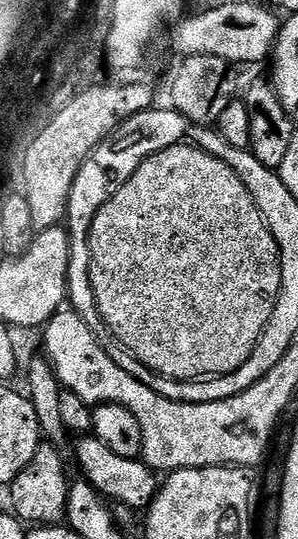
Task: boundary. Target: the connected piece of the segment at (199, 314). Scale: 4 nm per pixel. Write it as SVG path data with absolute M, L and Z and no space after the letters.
M186 143L174 145L153 154L141 162L131 178L117 194L105 202L100 212L92 220L91 232L88 234L89 278L92 280L93 298L98 308L103 309L104 320L111 324L117 338L122 338L151 364L158 368L160 376L170 380L197 380L212 376L224 376L237 370L253 354L269 318L273 314L273 306L277 306L277 298L281 290L281 258L277 250L277 242L267 229L261 210L253 202L249 190L245 190L245 182L225 166L213 154L205 154Z

